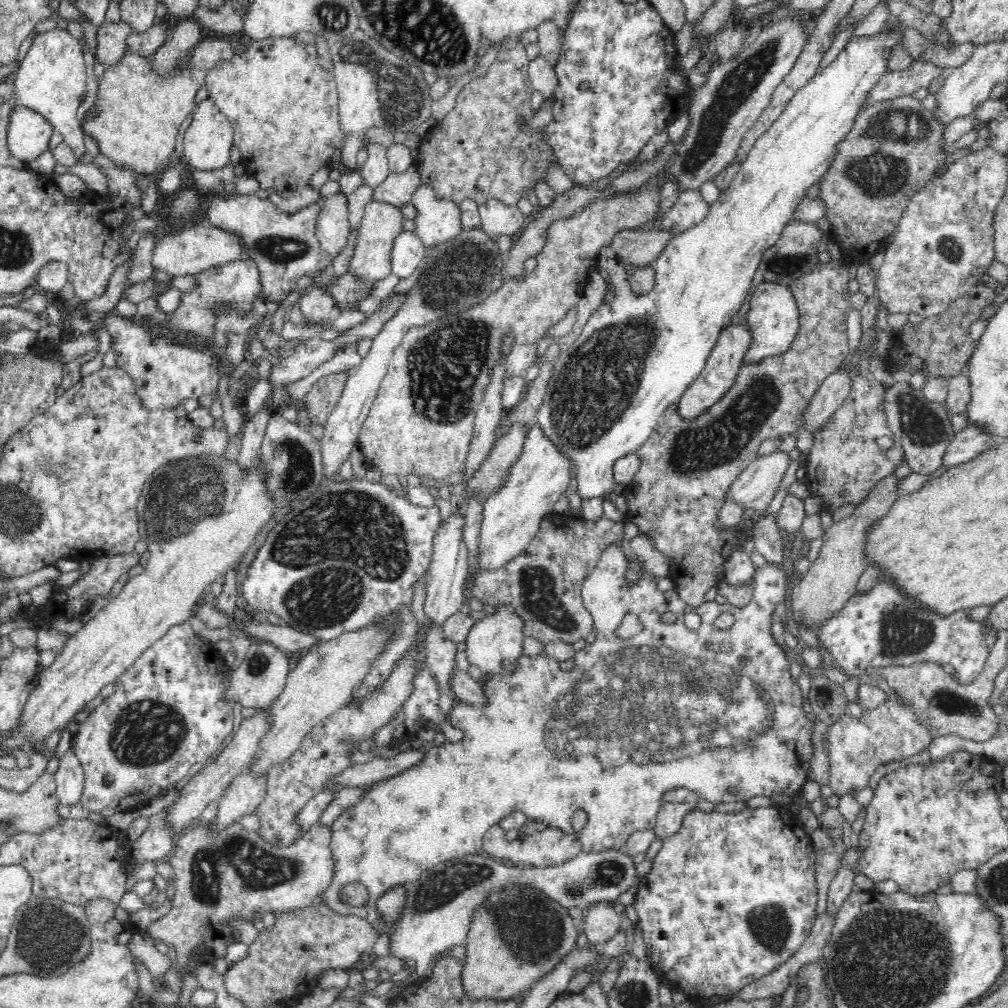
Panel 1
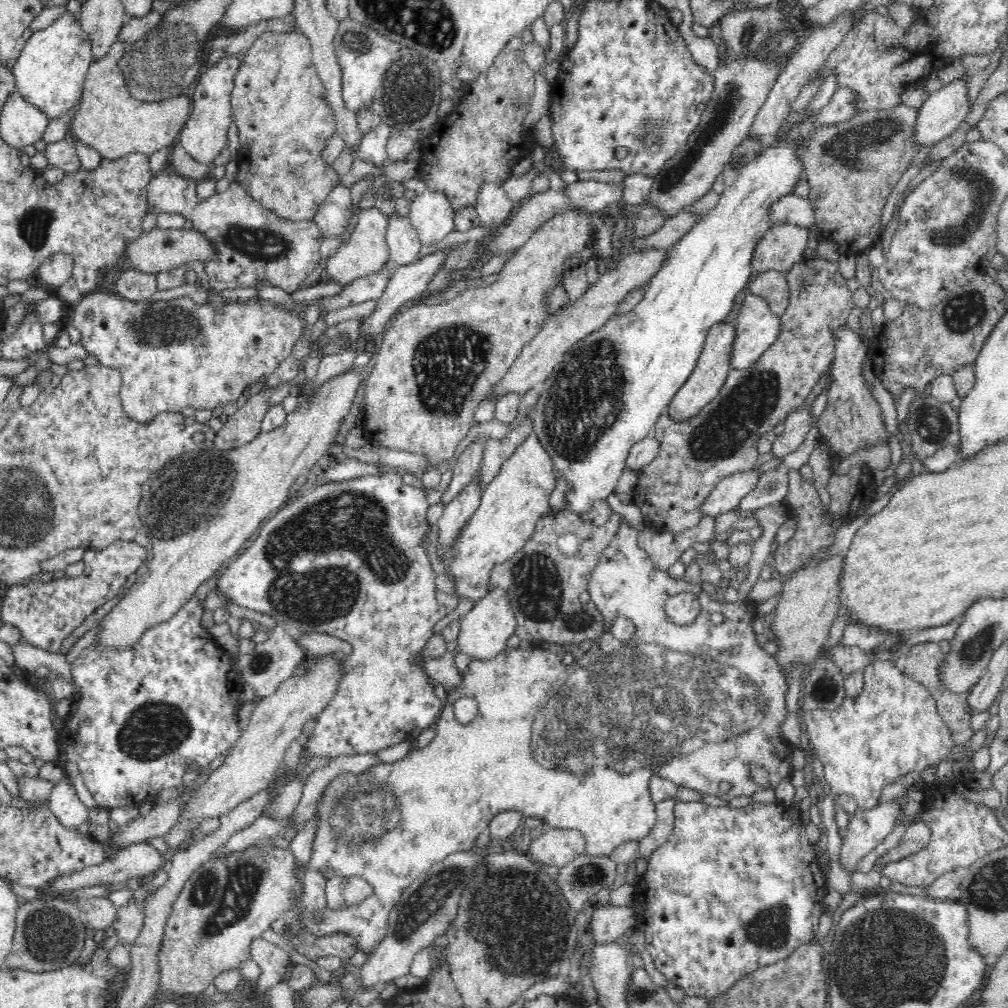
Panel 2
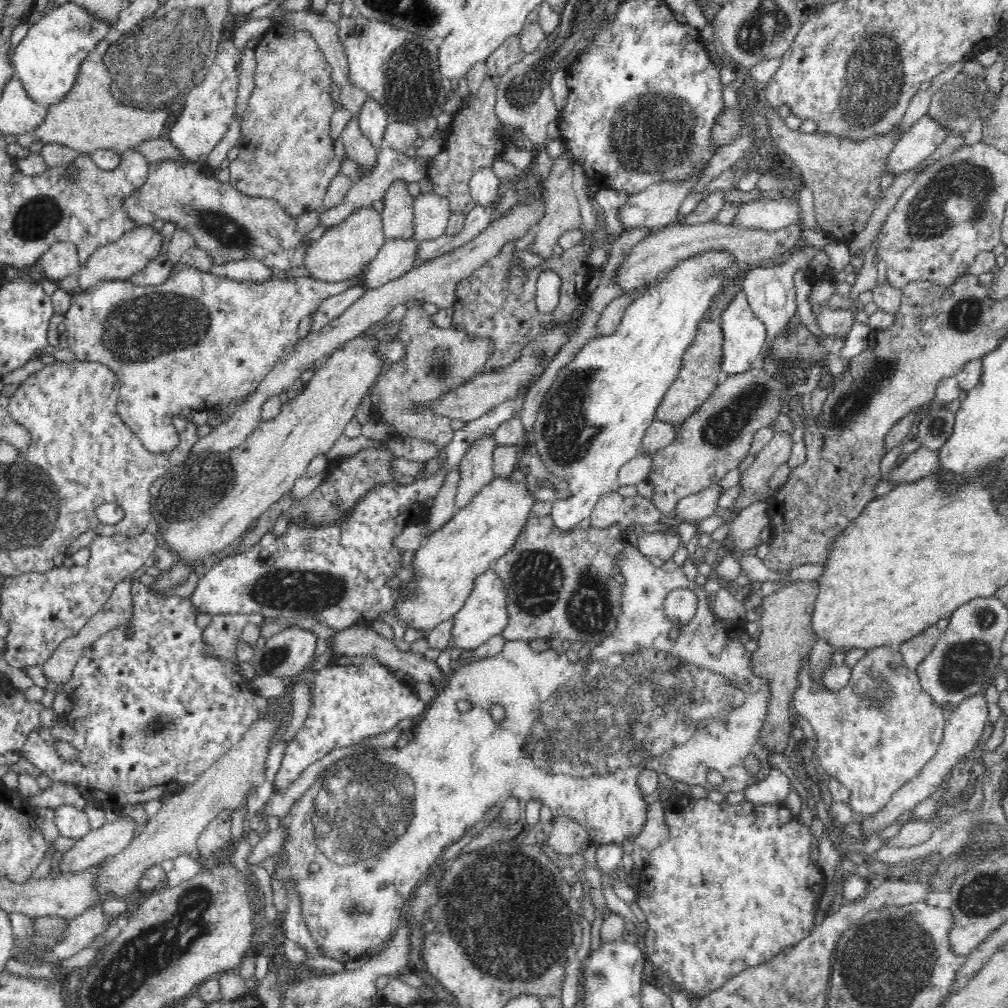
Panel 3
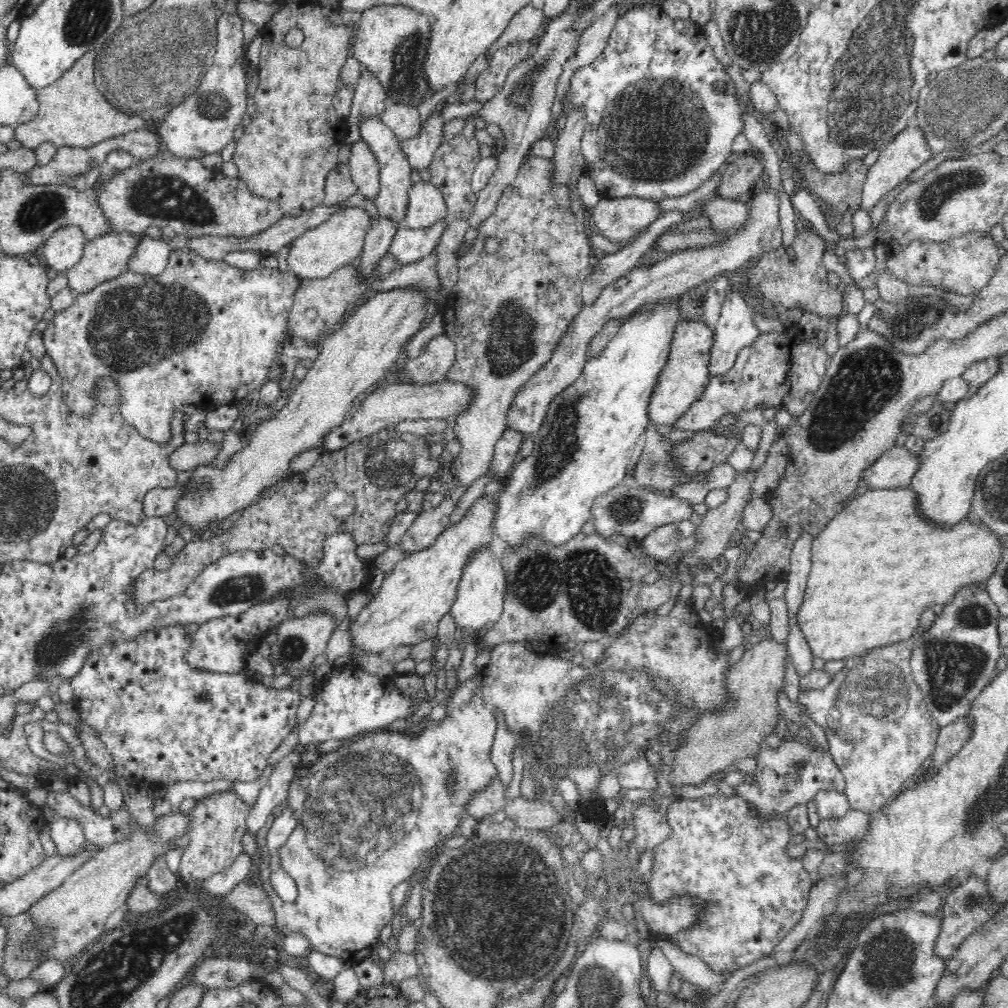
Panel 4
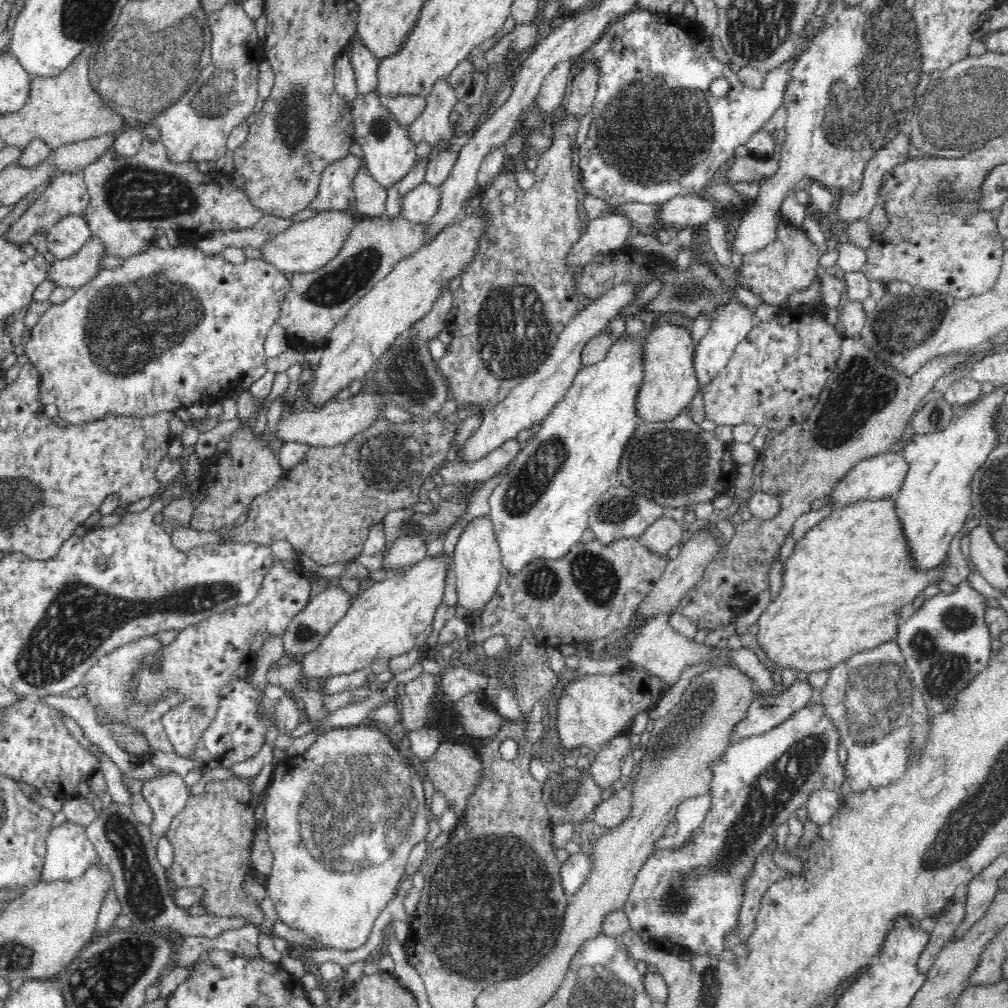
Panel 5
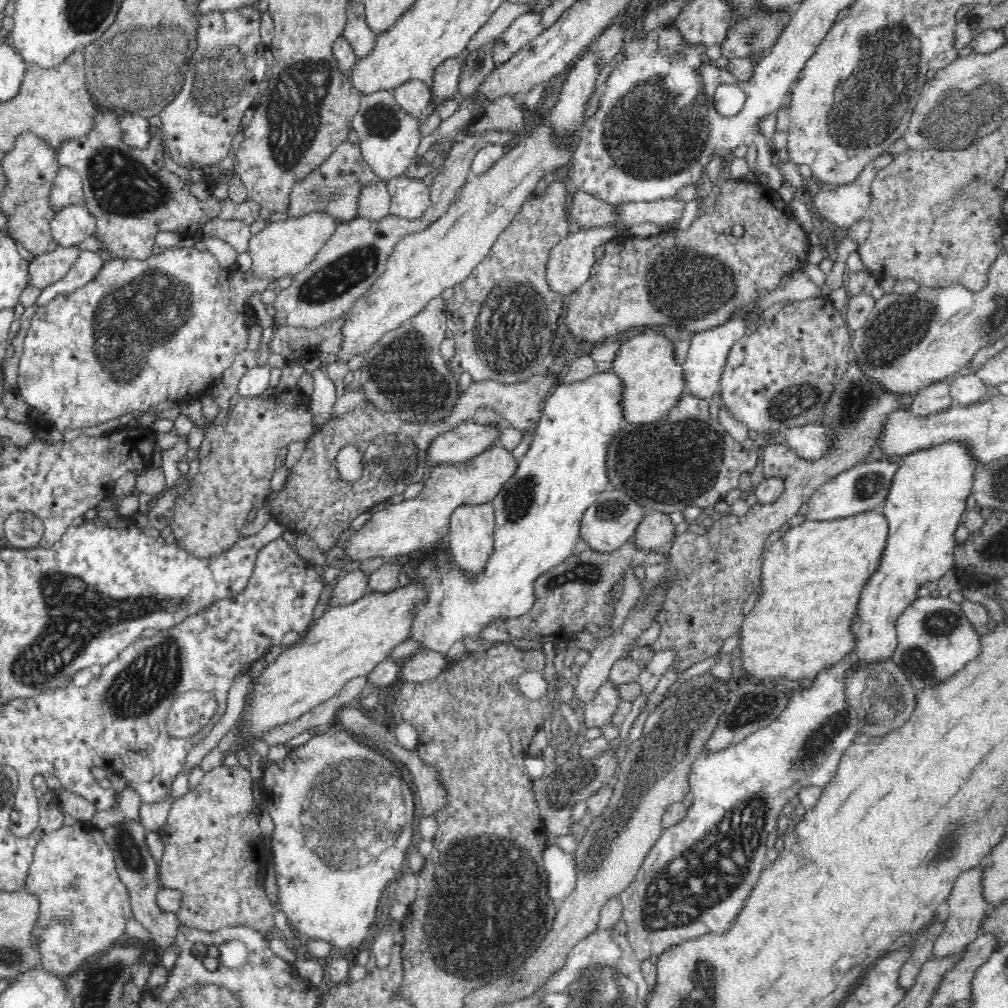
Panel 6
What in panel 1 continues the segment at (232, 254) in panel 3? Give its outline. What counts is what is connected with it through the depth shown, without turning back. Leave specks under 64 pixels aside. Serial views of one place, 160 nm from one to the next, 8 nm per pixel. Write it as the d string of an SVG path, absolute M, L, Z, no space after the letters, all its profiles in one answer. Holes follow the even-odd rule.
M261 193L228 198L219 195L210 199L209 203L212 208L205 212L208 222L237 234L247 248L247 259L257 265L263 299L278 302L290 292L299 278L330 267L332 258L321 247L315 233L320 203L304 206L303 210L294 214L281 212L267 197L262 200Z

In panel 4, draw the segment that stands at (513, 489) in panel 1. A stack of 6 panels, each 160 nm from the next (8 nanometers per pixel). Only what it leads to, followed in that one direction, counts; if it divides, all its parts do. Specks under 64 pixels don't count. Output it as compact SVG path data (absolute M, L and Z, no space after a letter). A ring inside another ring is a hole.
M483 494L465 516L440 533L432 547L410 553L405 560L383 580L378 596L360 612L352 626L352 638L360 652L382 652L402 644L420 644L438 633L439 622L451 612L456 600L463 568L472 555L489 548L495 534L492 522L496 518L496 505L491 495Z

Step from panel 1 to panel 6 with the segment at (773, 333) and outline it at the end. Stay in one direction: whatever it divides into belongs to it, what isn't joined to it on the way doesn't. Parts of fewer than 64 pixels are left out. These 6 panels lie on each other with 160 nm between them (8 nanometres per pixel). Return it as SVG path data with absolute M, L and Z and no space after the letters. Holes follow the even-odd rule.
M734 316L734 318L730 318L728 322L724 322L720 326L693 334L686 360L681 364L681 376L683 376L685 390L699 399L710 400L719 388L719 380L722 378L727 354L730 352L731 346L736 340L739 341L745 332L746 319Z

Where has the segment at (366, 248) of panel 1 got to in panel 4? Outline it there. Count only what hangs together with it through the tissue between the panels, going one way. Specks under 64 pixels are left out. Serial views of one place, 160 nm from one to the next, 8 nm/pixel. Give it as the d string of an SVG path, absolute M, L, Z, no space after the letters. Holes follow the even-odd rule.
M346 207L338 211L326 222L312 230L307 230L302 236L295 239L286 261L288 271L302 279L324 280L330 273L356 263L362 254L365 236L370 230L372 221L368 212L359 207Z

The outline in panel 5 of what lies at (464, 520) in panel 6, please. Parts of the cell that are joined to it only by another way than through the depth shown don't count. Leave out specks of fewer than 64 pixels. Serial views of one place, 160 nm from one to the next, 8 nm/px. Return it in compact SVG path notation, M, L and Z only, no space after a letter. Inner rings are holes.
M478 516L472 522L468 522L458 535L452 568L456 576L456 592L458 604L470 614L482 611L488 599L496 597L496 587L503 579L501 568L501 551L495 537L495 529L489 516Z

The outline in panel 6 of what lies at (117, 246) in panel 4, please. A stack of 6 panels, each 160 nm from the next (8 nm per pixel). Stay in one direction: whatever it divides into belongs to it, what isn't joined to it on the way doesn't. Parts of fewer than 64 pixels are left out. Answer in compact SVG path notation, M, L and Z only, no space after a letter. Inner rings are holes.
M58 244L55 250L46 251L28 261L28 287L46 289L46 286L55 284L70 268L79 252L78 246L63 247Z

